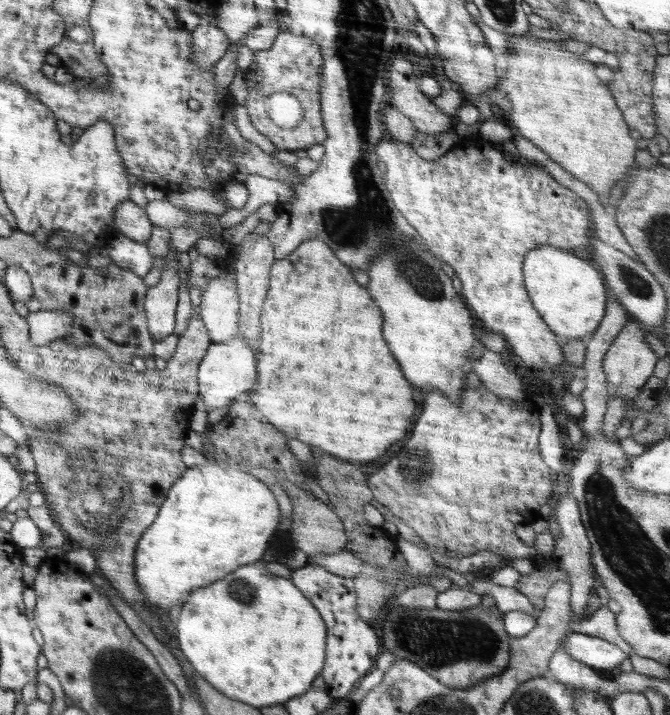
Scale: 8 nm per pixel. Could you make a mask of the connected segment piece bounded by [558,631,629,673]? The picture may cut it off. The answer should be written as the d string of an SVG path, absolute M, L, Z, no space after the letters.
M574 631L567 632L558 648L565 648L572 658L605 673L618 672L620 664L629 658L618 646L602 638Z

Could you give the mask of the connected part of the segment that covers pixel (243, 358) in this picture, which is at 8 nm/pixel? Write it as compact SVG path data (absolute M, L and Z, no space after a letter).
M241 334L226 342L211 343L206 355L200 361L197 376L199 395L207 410L229 407L239 395L255 387L258 372L254 356L253 350L245 341L245 336Z

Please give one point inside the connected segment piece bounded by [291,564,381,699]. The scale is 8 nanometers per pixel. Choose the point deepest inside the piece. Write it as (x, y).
(352, 647)

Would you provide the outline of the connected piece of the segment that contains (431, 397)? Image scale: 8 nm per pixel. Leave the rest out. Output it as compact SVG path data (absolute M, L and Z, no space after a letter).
M484 386L478 388L466 387L462 391L460 402L454 404L450 404L438 390L434 390L434 392L428 394L428 400L424 404L426 408L422 410L420 422L414 424L412 438L406 442L404 452L400 452L394 460L390 460L388 466L382 466L378 472L369 475L367 483L372 490L373 498L390 512L393 512L394 516L398 516L398 520L403 520L405 524L410 526L422 538L422 542L429 552L439 552L442 555L450 556L450 558L472 556L480 550L488 550L488 552L512 559L532 557L533 551L518 539L514 530L516 530L516 524L531 525L536 520L543 518L539 510L547 504L548 499L552 496L552 480L550 479L552 472L548 465L544 464L544 460L540 456L540 448L538 448L541 418L533 416L526 407L518 407L516 403L505 397L495 396Z

